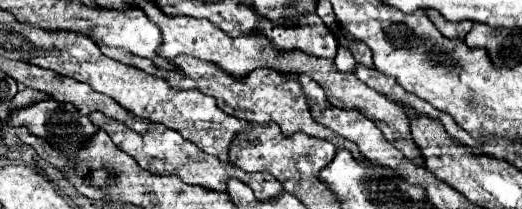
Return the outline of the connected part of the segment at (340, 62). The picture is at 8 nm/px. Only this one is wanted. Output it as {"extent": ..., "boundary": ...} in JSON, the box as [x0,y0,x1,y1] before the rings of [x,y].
{"extent":[335,46,355,72],"boundary":[[[339,46],[337,56],[335,56],[335,66],[337,66],[339,72],[353,72],[353,68],[355,68],[355,58],[353,58],[353,54],[349,52],[349,48]]]}

